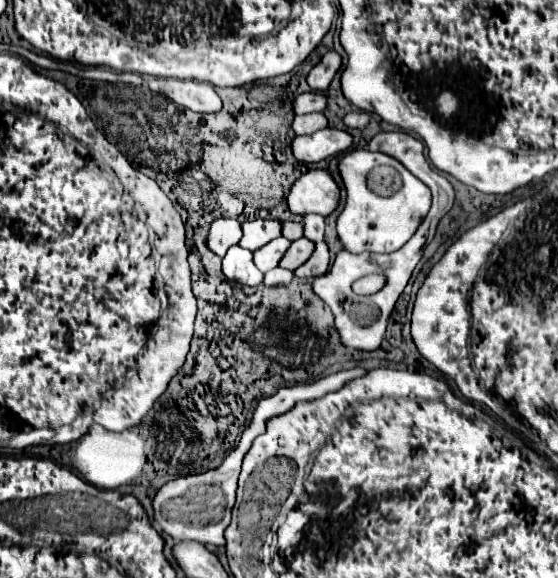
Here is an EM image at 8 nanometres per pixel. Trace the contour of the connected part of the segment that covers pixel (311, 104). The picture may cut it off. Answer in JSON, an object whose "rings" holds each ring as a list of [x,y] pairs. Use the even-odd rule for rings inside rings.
{"rings":[[[308,92],[300,94],[294,100],[296,114],[310,114],[310,112],[324,112],[328,108],[328,98],[322,92]]]}

